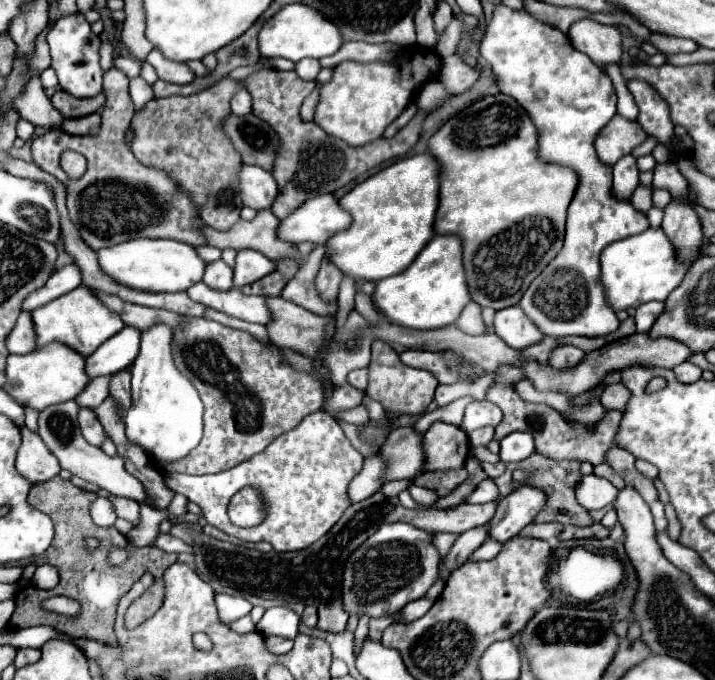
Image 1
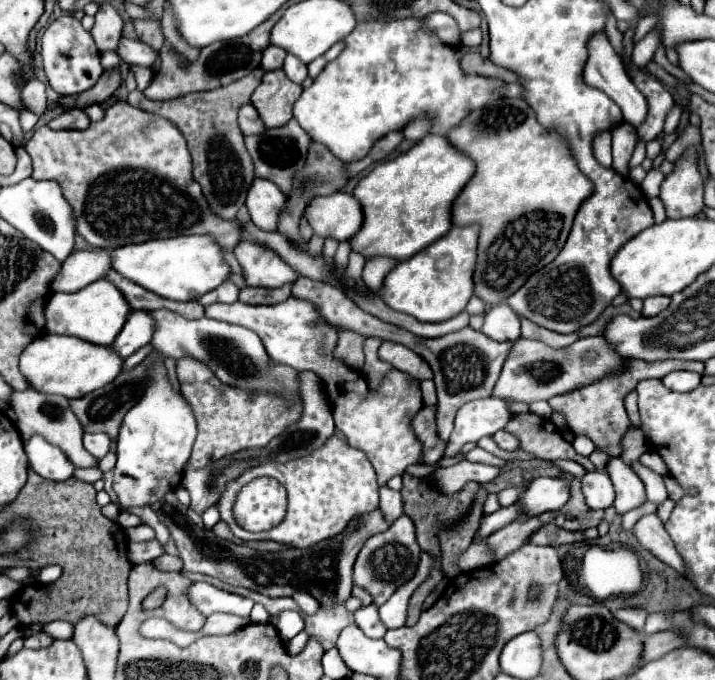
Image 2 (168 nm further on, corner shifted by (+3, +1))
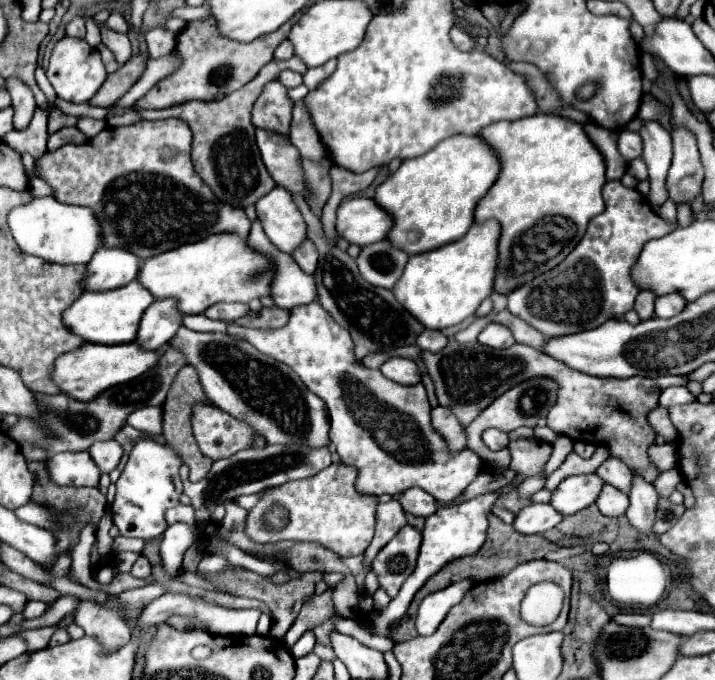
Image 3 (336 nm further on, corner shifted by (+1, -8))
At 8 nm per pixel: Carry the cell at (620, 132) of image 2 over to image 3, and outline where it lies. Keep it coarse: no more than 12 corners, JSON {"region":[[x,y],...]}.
{"region":[[622,130],[618,150],[626,160],[640,158],[640,134]]}

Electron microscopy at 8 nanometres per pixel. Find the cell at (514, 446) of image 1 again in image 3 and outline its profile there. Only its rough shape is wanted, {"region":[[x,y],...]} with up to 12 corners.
{"region":[[488,428],[482,432],[482,442],[490,450],[508,446],[508,434]]}

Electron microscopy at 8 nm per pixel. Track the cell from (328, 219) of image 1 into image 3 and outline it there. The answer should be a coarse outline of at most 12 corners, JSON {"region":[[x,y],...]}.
{"region":[[348,198],[336,232],[352,244],[386,240],[392,216],[372,198]]}

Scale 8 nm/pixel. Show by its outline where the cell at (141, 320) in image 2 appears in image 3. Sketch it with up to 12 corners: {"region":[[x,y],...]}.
{"region":[[156,300],[142,316],[136,342],[168,344],[182,326],[176,300]]}

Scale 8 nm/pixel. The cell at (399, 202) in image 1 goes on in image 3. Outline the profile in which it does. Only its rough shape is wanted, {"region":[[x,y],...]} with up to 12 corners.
{"region":[[480,136],[404,160],[374,196],[408,254],[460,240],[496,182]]}

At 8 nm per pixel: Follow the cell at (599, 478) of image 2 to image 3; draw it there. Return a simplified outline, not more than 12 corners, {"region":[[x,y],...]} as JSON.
{"region":[[604,486],[596,506],[604,516],[626,514],[628,496]]}

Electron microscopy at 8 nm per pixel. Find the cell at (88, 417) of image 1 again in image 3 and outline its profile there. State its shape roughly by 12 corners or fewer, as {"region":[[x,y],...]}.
{"region":[[116,440],[96,442],[88,452],[104,474],[118,466],[124,454]]}

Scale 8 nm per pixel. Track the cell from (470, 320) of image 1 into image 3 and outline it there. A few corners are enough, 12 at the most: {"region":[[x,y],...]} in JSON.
{"region":[[424,330],[418,346],[440,352],[448,338],[438,330]]}

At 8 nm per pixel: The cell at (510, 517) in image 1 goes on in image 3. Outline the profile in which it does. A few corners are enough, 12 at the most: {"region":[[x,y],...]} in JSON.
{"region":[[596,474],[560,482],[550,502],[564,516],[598,500],[604,480]]}

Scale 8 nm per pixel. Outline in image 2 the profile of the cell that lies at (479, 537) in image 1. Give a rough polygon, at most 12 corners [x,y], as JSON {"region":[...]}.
{"region":[[516,505],[502,507],[480,519],[478,539],[518,519]]}

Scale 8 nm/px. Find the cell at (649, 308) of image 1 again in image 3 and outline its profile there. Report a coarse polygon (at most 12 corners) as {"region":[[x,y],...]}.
{"region":[[680,294],[656,298],[656,316],[672,318],[686,308]]}

